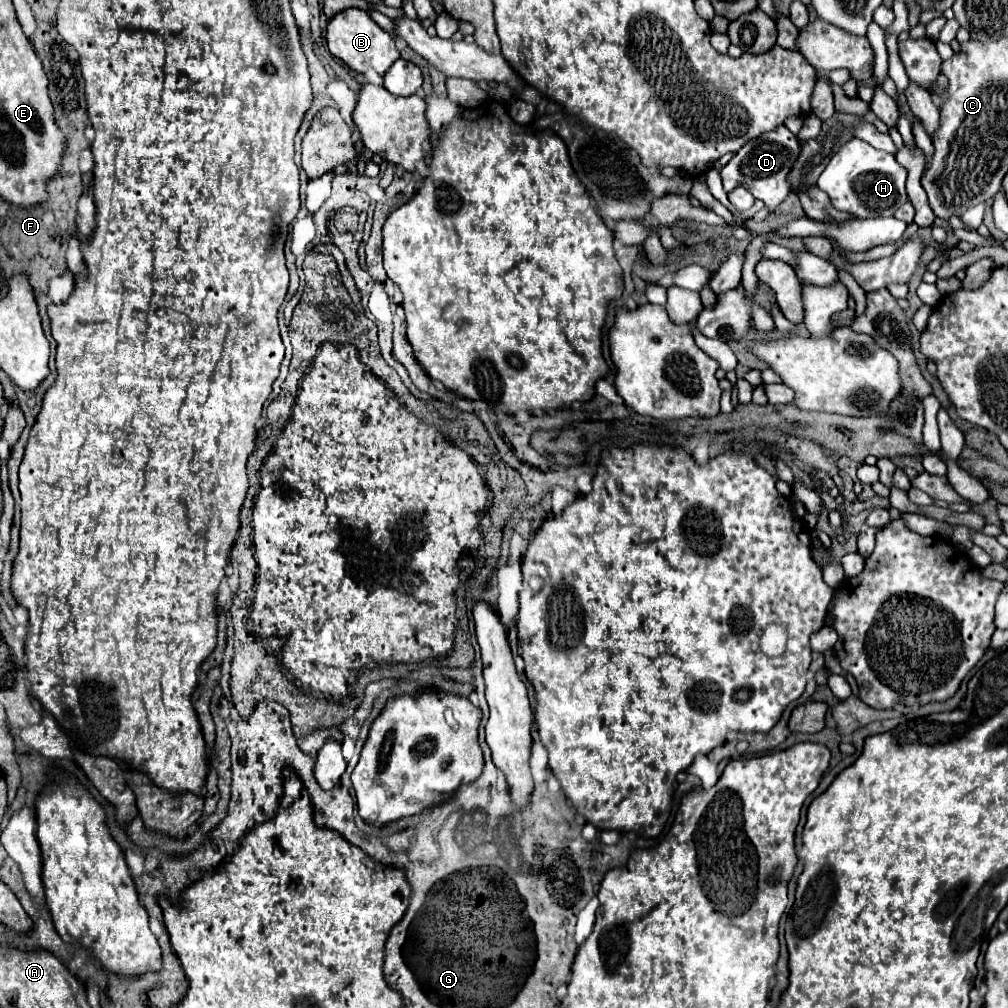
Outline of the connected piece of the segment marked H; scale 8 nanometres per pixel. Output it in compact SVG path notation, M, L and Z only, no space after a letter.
M852 138L830 158L826 170L818 178L818 188L826 190L836 210L848 212L856 218L876 218L894 216L896 208L908 202L904 182L906 170L896 162L892 154L876 150L860 138Z

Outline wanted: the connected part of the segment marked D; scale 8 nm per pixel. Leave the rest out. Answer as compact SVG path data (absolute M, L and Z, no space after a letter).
M780 126L780 130L772 130L768 134L762 134L760 138L742 146L742 150L736 152L732 160L722 168L720 176L724 182L724 190L732 192L736 186L744 186L752 192L754 198L762 200L765 206L774 210L790 192L788 174L798 156L800 156L800 142L786 126Z

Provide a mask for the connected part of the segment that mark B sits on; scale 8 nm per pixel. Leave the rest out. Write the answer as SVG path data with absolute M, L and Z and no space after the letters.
M358 8L342 10L328 22L326 42L328 42L328 50L332 52L332 56L340 58L348 68L362 72L362 74L372 68L380 76L384 76L386 70L400 58L394 36L382 30L364 10L358 10Z

